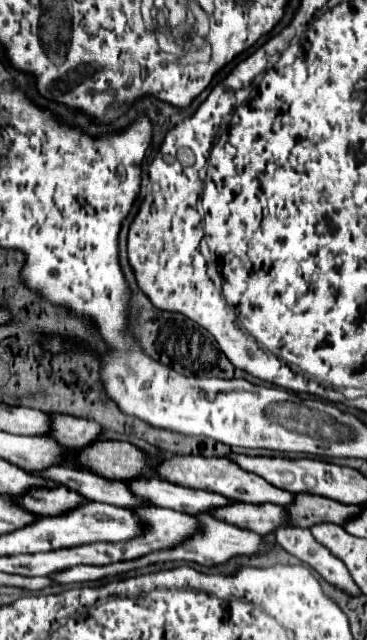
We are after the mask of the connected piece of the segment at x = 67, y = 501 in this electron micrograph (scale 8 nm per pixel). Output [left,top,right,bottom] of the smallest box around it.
[17,486,87,516]

